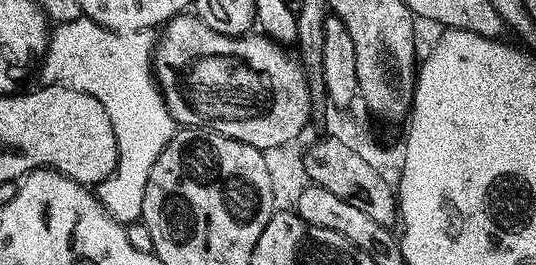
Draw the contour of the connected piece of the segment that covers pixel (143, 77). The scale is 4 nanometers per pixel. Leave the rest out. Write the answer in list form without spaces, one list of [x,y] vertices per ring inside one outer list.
[[[82,19],[77,22],[58,25],[52,30],[49,38],[49,47],[45,51],[43,64],[49,85],[62,85],[80,93],[91,95],[103,103],[107,115],[111,119],[111,127],[115,127],[115,139],[119,147],[119,163],[116,174],[96,186],[95,192],[103,208],[115,220],[126,227],[140,222],[143,218],[143,199],[147,191],[147,183],[151,179],[151,171],[163,155],[163,151],[173,142],[179,132],[179,126],[169,114],[169,108],[157,84],[153,70],[153,55],[155,52],[155,37],[149,31],[140,33],[113,33],[97,25],[94,21]]]

